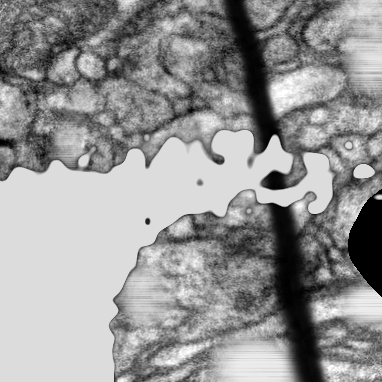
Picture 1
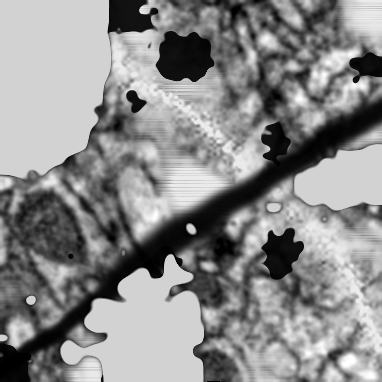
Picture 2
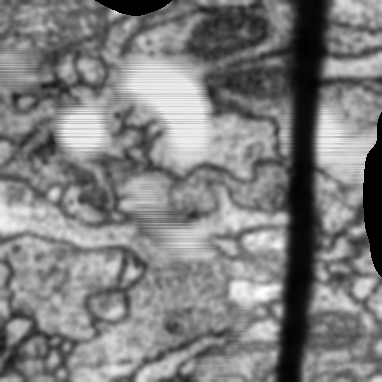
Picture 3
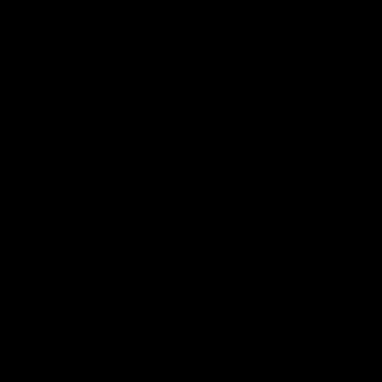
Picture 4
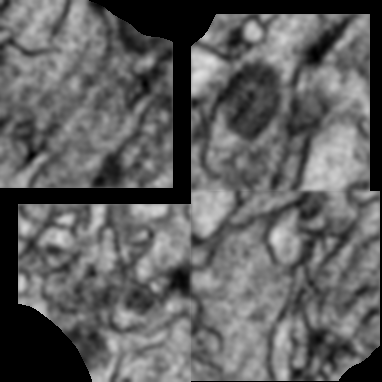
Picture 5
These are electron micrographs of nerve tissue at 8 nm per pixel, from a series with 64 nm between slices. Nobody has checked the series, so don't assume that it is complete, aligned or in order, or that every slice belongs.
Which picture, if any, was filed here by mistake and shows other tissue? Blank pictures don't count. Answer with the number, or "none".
none

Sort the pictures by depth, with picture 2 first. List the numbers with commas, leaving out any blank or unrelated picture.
2, 5, 3, 1

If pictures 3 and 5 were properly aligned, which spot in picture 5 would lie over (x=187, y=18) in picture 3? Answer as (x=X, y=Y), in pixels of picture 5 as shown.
(x=218, y=113)

